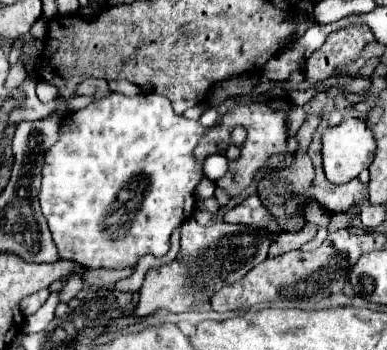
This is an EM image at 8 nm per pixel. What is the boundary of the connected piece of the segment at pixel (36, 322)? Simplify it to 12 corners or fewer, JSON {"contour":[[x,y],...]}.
{"contour":[[59,296],[25,318],[25,332],[41,332],[51,320]]}

